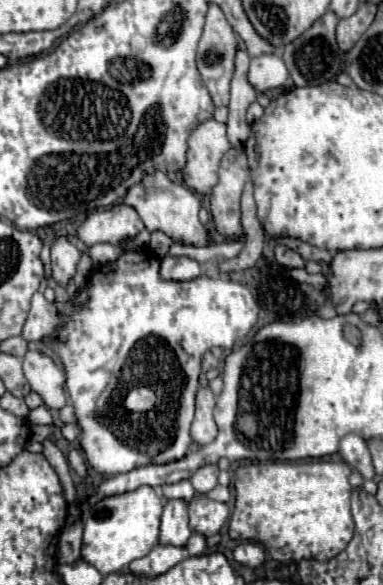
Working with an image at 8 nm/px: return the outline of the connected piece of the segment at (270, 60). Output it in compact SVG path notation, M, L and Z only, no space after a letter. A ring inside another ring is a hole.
M261 54L251 60L249 68L249 82L259 90L267 92L269 88L285 86L289 80L287 66L281 56L277 54Z

